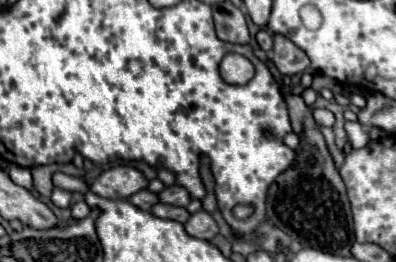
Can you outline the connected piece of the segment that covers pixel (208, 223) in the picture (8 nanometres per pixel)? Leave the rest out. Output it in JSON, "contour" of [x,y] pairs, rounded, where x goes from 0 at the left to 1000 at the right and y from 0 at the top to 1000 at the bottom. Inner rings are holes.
{"contour":[[[503,802],[482,824],[482,840],[467,855],[467,878],[492,901],[492,908],[508,908],[508,916],[533,916],[548,885],[553,885],[553,863],[548,847],[538,840],[538,824],[518,802]]]}

